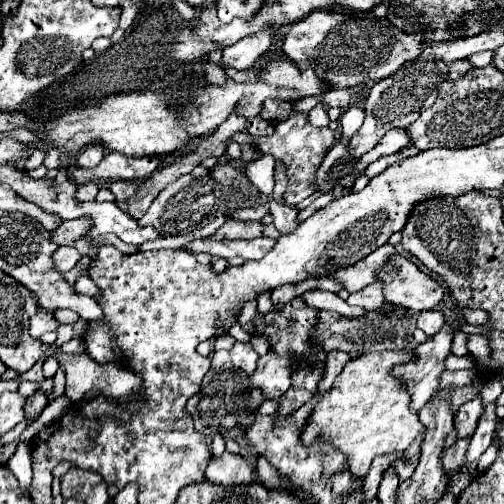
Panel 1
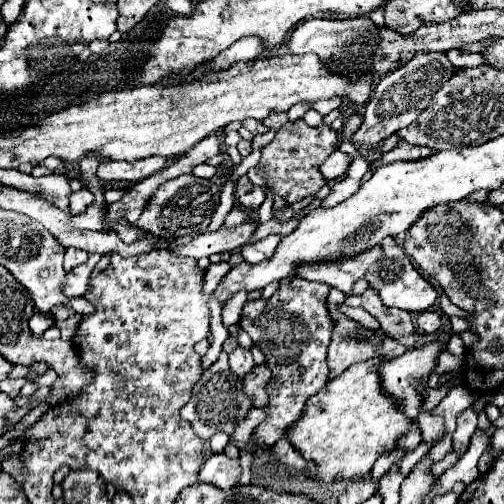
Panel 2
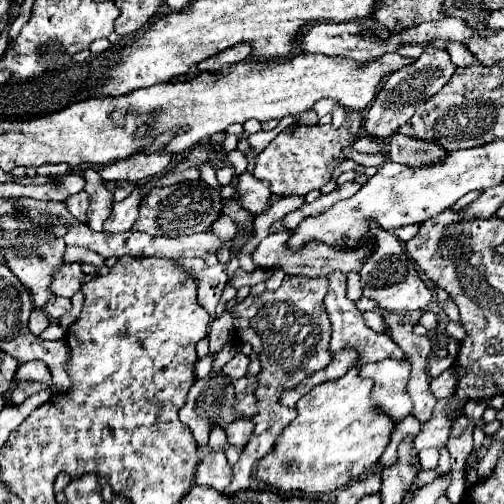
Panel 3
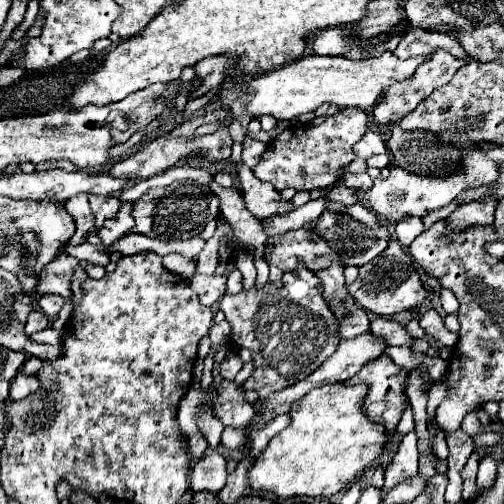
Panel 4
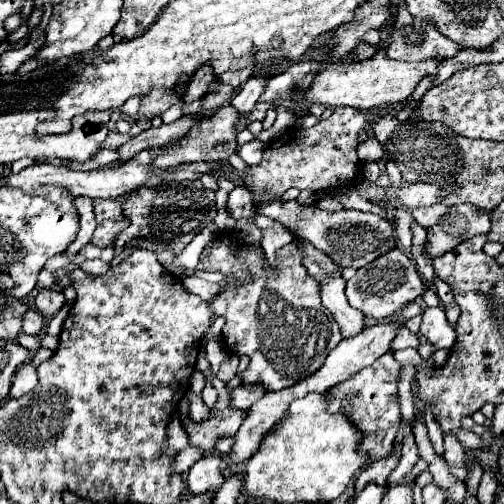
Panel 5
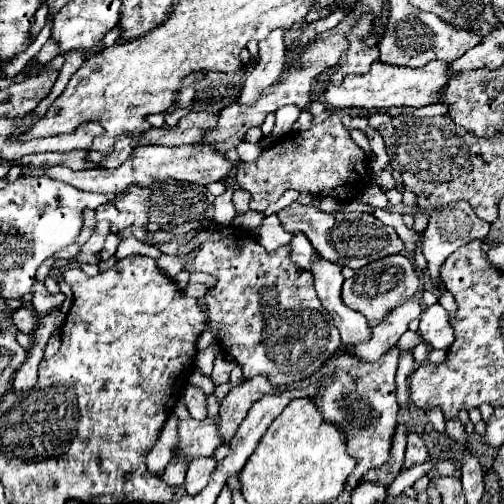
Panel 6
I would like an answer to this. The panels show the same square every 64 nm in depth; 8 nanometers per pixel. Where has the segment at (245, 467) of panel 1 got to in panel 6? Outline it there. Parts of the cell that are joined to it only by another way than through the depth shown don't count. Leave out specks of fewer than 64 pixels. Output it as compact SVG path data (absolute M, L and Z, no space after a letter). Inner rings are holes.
M196 458L188 464L186 470L186 480L184 480L184 492L194 496L196 492L204 490L212 472L216 468L216 460L214 458Z

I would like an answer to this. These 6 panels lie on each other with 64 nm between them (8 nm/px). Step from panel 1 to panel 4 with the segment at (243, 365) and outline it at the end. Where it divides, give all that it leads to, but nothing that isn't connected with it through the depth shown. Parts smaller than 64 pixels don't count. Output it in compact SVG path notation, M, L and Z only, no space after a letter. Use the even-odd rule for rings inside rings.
M234 354L234 356L228 356L224 362L222 362L222 370L220 370L220 376L226 378L226 380L234 380L234 376L238 374L238 370L242 368L242 360Z

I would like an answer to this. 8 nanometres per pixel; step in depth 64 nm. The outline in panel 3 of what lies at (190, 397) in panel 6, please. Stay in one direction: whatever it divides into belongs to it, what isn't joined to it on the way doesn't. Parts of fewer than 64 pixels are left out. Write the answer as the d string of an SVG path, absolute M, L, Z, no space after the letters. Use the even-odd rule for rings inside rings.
M212 426L210 428L210 450L222 450L224 446L226 446L226 432L224 432L224 428L220 428L220 426Z

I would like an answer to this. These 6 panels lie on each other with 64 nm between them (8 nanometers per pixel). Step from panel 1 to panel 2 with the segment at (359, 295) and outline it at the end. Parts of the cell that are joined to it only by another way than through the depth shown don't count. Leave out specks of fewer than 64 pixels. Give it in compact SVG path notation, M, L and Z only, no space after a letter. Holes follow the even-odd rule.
M368 288L362 296L348 296L348 306L358 306L358 308L368 310L380 322L386 336L396 338L396 342L400 342L406 350L416 348L416 344L420 342L420 334L414 332L410 314L402 316L400 310L386 308L382 304L382 300L378 300L378 298L380 296L376 296L376 292Z

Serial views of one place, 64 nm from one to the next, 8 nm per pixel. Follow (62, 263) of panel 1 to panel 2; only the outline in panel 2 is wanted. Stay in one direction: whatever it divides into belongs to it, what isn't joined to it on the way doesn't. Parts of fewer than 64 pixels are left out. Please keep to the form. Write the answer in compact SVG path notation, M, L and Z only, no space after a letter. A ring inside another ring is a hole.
M66 248L66 254L64 254L64 270L72 270L76 268L78 264L84 264L88 260L88 252L84 250L78 250L78 248Z

